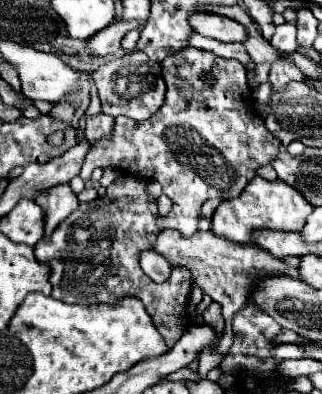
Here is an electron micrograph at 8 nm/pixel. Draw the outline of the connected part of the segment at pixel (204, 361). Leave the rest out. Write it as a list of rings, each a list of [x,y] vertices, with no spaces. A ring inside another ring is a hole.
[[[159,230],[155,240],[151,242],[153,250],[165,256],[173,266],[183,266],[191,272],[193,284],[199,286],[205,294],[209,294],[215,302],[221,304],[223,317],[225,319],[225,329],[219,342],[213,347],[207,347],[199,354],[199,373],[208,373],[214,367],[218,367],[225,354],[227,354],[234,339],[232,320],[233,314],[241,310],[243,304],[247,304],[247,298],[251,294],[251,286],[269,274],[289,274],[297,276],[297,270],[287,266],[283,260],[273,258],[271,254],[265,254],[257,250],[251,244],[239,244],[239,242],[229,242],[227,238],[221,238],[213,234],[211,230],[203,232],[197,230],[193,236],[183,236],[179,230]]]

